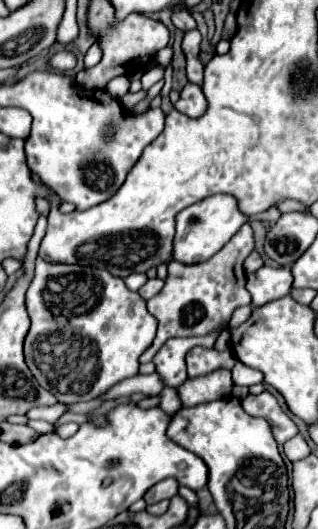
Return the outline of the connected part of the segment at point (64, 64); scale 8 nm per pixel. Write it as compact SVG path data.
M60 51L60 53L56 53L56 55L52 57L52 67L54 67L56 71L68 73L68 71L74 69L74 65L76 65L76 57L74 57L74 53L70 53L70 51Z

